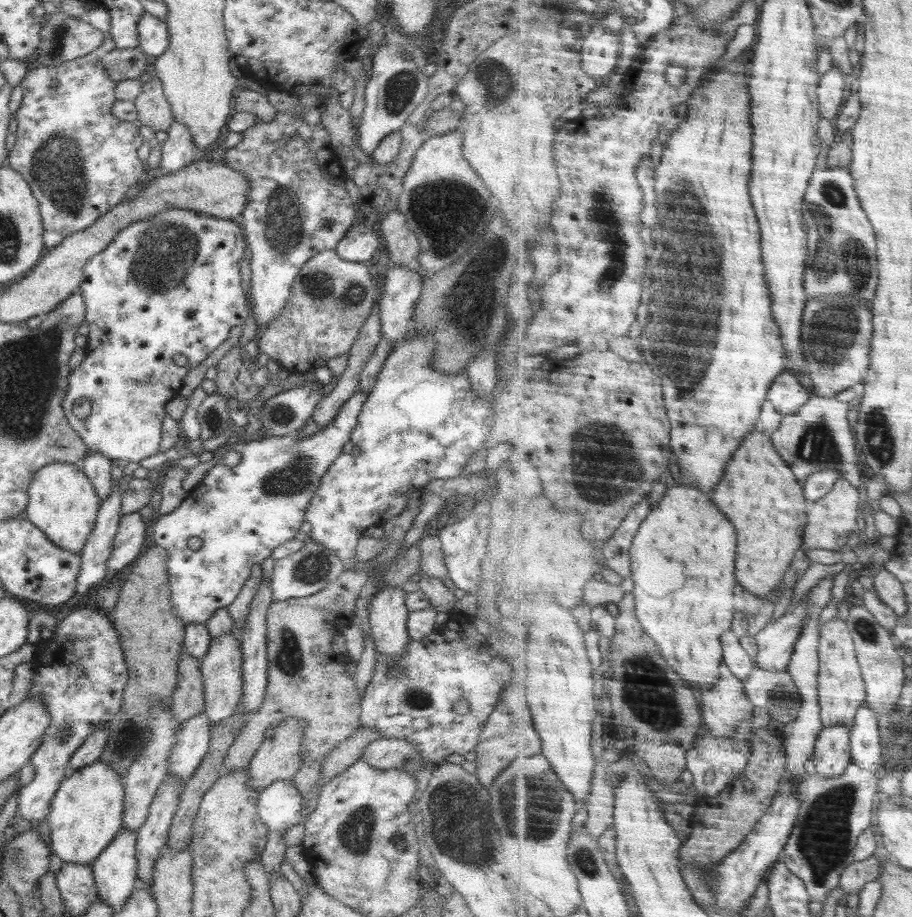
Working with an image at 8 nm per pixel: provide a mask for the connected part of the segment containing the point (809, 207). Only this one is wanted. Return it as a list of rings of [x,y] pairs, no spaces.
[[[851,167],[817,170],[810,183],[804,208],[803,213],[811,228],[811,235],[809,236],[810,254],[807,260],[809,269],[806,273],[805,282],[808,302],[813,298],[818,300],[820,296],[849,294],[874,304],[878,282],[880,282],[877,230],[874,228],[869,214],[865,211],[865,207],[862,206]]]

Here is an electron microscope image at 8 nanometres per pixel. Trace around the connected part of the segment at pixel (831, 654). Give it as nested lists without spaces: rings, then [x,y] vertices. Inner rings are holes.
[[[834,618],[821,630],[822,638],[819,651],[821,654],[820,696],[822,720],[826,727],[848,725],[851,730],[855,725],[858,711],[867,701],[868,690],[861,662],[857,657],[857,644],[849,627],[848,620]]]

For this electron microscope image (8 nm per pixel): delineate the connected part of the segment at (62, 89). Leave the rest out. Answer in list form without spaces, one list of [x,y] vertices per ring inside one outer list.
[[[98,51],[58,66],[34,65],[21,82],[23,99],[13,114],[18,122],[16,143],[9,151],[6,166],[17,170],[25,178],[39,202],[43,241],[48,249],[55,247],[69,234],[92,226],[105,212],[120,204],[130,188],[145,178],[147,167],[136,153],[145,138],[140,135],[135,123],[113,115],[113,104],[117,101],[115,82],[106,72],[100,56]]]

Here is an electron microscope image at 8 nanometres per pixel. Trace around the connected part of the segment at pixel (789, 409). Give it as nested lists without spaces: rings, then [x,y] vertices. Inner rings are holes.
[[[787,370],[772,386],[768,401],[786,418],[800,412],[811,400],[812,395],[813,391],[800,384],[800,380]]]

